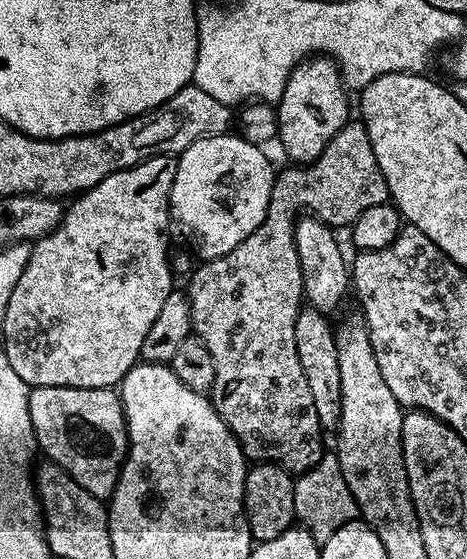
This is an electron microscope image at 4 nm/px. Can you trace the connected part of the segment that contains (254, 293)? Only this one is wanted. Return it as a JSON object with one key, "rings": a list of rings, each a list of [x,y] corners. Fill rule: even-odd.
{"rings":[[[358,118],[351,119],[350,123],[342,127],[340,134],[336,134],[336,138],[332,138],[332,142],[328,142],[328,146],[324,146],[324,154],[320,154],[320,158],[316,158],[313,164],[307,164],[305,167],[286,167],[290,168],[284,169],[283,172],[281,169],[275,175],[274,185],[270,191],[268,210],[264,214],[264,222],[260,222],[260,226],[256,226],[256,230],[252,230],[252,234],[248,234],[248,238],[244,238],[244,242],[240,242],[240,246],[228,250],[228,254],[224,254],[220,258],[201,261],[197,265],[199,268],[190,276],[188,295],[192,310],[193,335],[201,338],[204,346],[208,346],[208,350],[212,354],[212,362],[216,362],[216,382],[211,386],[208,393],[210,403],[220,414],[220,418],[230,427],[230,433],[242,447],[242,453],[246,456],[247,461],[276,464],[291,474],[301,474],[307,472],[312,466],[316,466],[316,462],[320,462],[320,458],[324,455],[324,448],[322,448],[324,430],[320,426],[320,418],[316,418],[316,406],[312,402],[312,390],[308,387],[308,378],[304,378],[304,370],[300,367],[300,354],[296,354],[296,314],[304,306],[304,293],[298,255],[296,254],[294,222],[300,214],[312,210],[313,216],[324,221],[325,224],[349,226],[353,224],[356,218],[360,218],[360,214],[364,214],[364,210],[387,203],[390,200],[390,191],[386,185],[384,174],[380,170],[380,162],[376,162],[376,150],[372,150],[372,138],[368,138],[368,130]]]}

